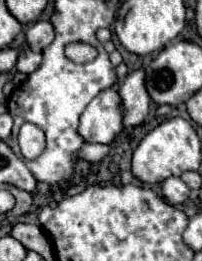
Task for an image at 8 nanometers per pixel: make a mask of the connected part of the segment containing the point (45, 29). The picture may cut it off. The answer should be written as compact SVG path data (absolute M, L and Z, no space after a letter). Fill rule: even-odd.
M38 20L30 24L30 28L26 30L26 42L34 52L42 52L52 40L54 40L54 28L48 20Z

